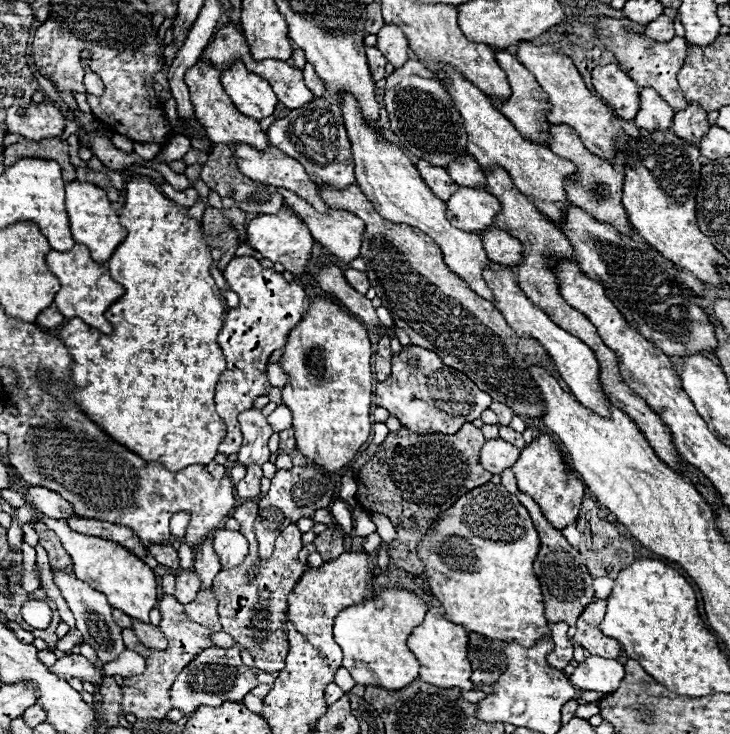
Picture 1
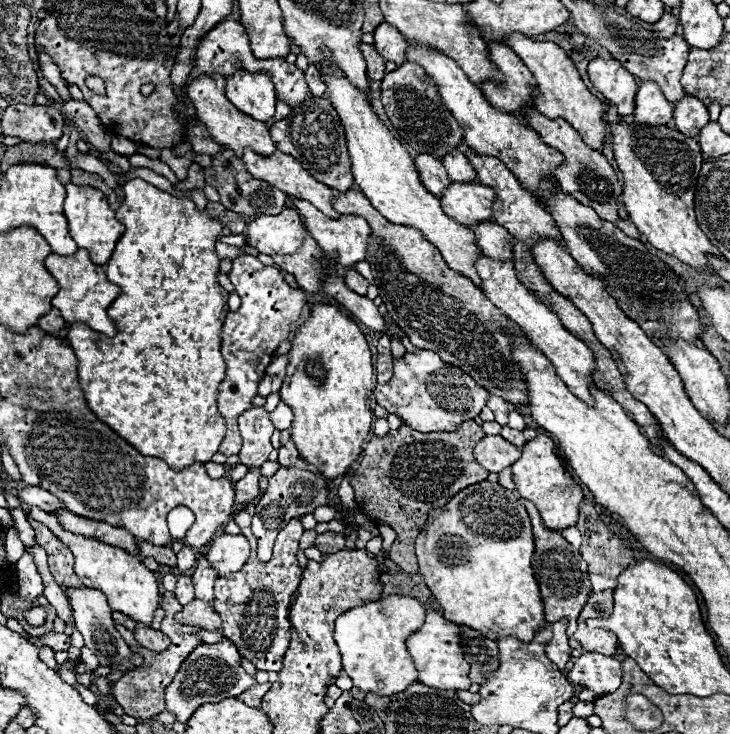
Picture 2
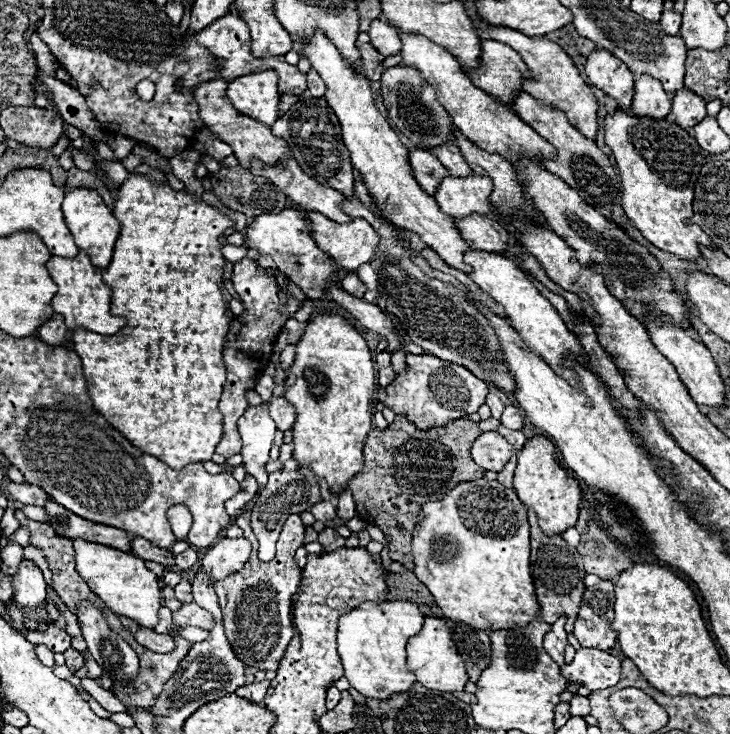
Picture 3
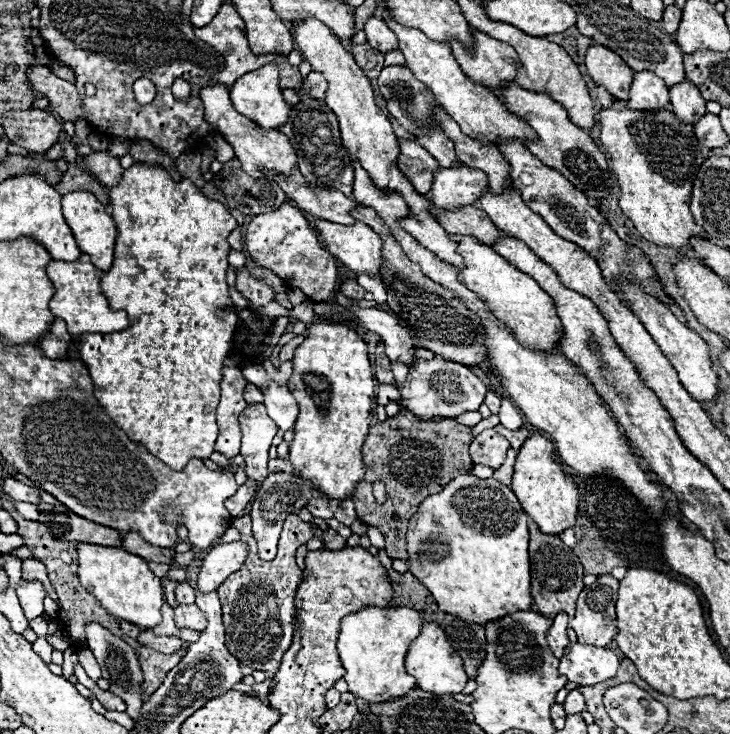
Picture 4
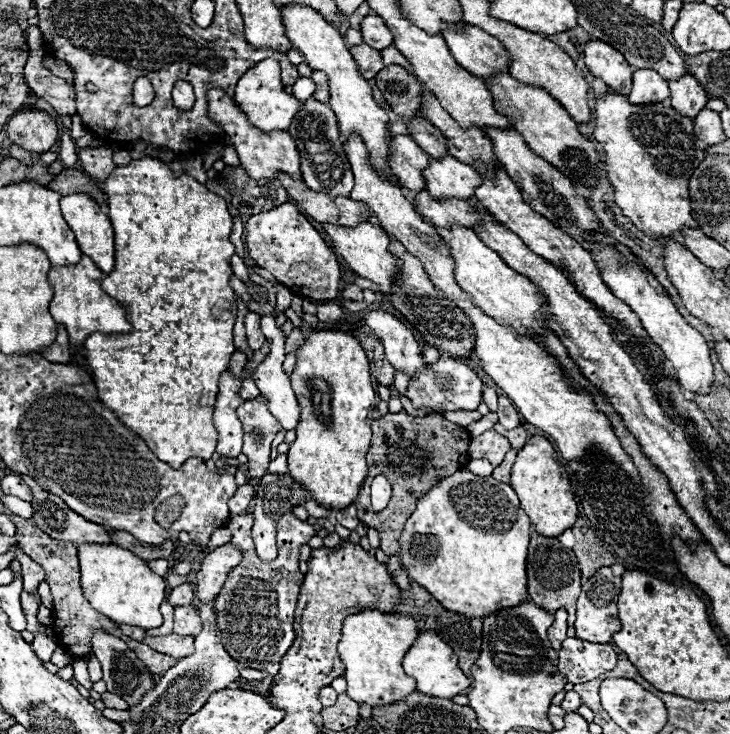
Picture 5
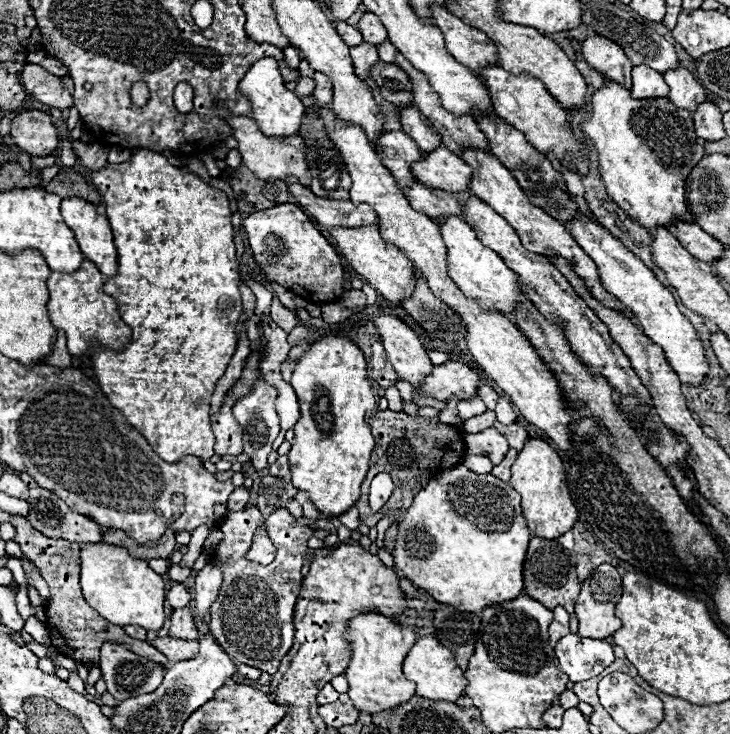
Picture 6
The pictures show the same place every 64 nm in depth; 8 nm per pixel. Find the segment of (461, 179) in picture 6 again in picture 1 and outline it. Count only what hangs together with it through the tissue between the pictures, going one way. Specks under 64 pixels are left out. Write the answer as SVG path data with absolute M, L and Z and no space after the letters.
M458 188L458 192L446 202L446 216L458 230L482 234L494 228L494 220L500 212L500 202L486 190Z

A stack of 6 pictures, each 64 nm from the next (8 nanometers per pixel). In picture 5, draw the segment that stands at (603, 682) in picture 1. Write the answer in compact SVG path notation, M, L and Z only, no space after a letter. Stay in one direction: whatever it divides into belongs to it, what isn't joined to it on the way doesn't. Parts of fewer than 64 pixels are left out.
M566 638L558 652L558 670L572 684L584 684L614 670L618 656L610 644L592 644L578 638Z

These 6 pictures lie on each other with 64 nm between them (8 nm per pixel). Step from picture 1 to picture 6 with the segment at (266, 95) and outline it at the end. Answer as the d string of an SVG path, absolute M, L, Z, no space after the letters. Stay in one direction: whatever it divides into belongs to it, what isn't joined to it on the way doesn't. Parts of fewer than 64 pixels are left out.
M262 58L258 60L248 72L246 76L240 80L238 90L250 100L252 104L252 120L260 126L260 130L266 136L294 136L298 132L302 114L306 110L306 106L302 104L302 100L284 88L280 70L278 70L278 62L274 58Z

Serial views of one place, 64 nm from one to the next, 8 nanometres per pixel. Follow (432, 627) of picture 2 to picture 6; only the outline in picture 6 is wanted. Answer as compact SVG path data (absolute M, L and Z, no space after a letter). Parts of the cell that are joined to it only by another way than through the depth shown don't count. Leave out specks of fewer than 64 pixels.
M422 636L418 638L418 642L414 644L414 648L408 652L408 656L404 658L404 674L406 678L410 678L412 682L416 682L416 694L430 698L430 700L446 700L446 702L456 702L464 688L466 688L466 678L464 672L456 666L454 654L440 644L440 640L436 640L434 636Z

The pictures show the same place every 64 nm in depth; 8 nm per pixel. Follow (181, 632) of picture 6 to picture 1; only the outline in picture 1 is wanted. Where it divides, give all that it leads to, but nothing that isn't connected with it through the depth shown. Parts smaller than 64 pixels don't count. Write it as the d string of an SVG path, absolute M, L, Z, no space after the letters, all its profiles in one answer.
M202 590L198 592L198 596L186 604L186 616L192 622L198 622L200 626L206 626L212 632L220 632L222 626L218 622L218 614L216 614L216 596L212 590Z

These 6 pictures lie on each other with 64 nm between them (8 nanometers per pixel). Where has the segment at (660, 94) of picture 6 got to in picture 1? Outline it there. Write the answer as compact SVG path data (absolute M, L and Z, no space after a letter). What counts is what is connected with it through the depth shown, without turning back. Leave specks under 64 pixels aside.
M644 88L640 92L640 110L634 118L634 124L638 128L648 132L668 132L672 118L674 110L670 110L670 106L666 106L666 102L662 102L662 98L654 90Z

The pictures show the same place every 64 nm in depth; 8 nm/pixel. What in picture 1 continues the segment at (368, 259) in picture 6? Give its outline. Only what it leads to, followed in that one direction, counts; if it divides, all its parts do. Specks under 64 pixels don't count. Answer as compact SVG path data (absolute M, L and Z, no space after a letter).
M278 188L278 194L284 198L284 204L288 204L296 216L308 226L310 234L314 240L318 240L330 254L338 256L340 260L344 262L350 262L354 258L360 256L360 246L362 246L362 232L364 232L364 222L356 216L356 214L350 214L346 210L332 210L328 208L326 212L316 212L308 202L304 202L302 198L298 198L294 192L290 190L282 190Z

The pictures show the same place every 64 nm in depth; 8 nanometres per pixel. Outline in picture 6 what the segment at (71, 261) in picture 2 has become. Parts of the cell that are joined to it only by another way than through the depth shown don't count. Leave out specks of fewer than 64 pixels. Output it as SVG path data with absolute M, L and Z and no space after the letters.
M84 260L82 266L70 274L52 272L48 278L48 290L50 290L48 314L52 324L58 330L66 332L68 350L72 356L82 356L84 352L88 352L92 338L96 338L104 346L114 346L114 348L122 348L130 340L132 328L120 318L118 302L112 296L104 294L102 278L104 276L90 260Z

